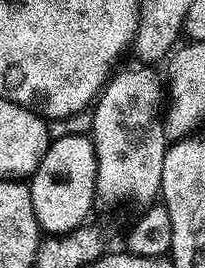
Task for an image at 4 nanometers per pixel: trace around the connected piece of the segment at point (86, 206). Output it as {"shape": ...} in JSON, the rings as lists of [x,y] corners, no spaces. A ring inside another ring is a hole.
{"shape":[[[89,134],[62,135],[51,142],[38,168],[29,176],[28,186],[32,209],[39,228],[46,233],[74,231],[87,222],[90,210],[96,207],[96,149]]]}

